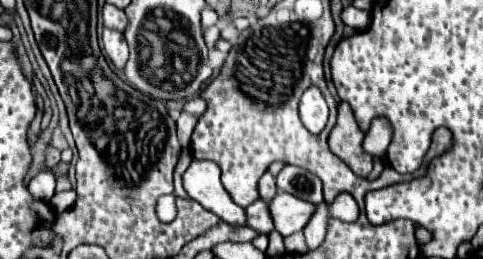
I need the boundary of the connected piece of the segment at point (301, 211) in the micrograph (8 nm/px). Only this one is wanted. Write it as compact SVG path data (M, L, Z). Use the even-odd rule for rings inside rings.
M277 193L269 203L275 231L279 231L283 237L301 231L307 225L313 209L315 205L311 205L309 201L299 201L295 195L289 193Z

